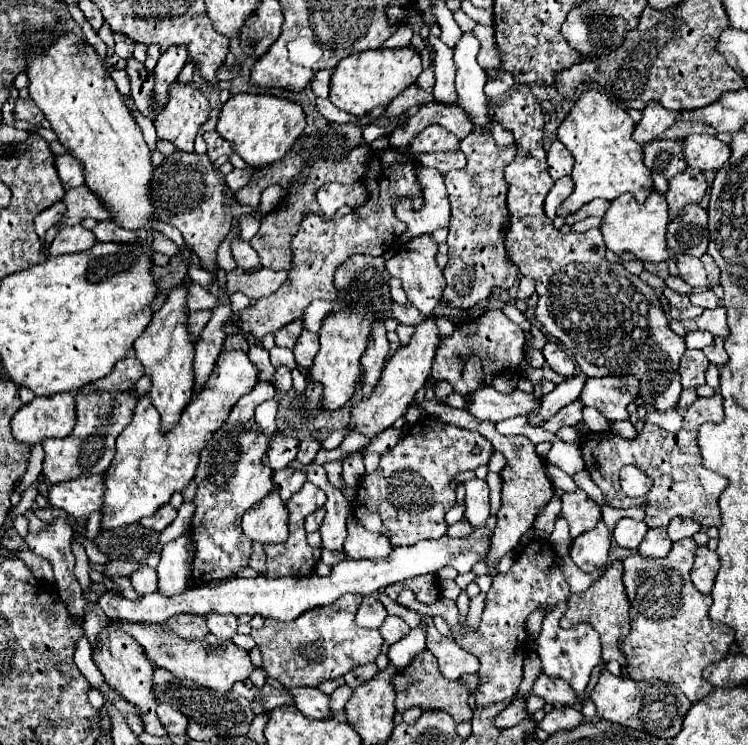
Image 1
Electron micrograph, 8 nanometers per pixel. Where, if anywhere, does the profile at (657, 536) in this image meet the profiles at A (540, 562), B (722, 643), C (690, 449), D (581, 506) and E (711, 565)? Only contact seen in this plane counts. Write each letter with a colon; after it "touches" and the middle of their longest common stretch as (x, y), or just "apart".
A: apart
B: touches (655, 557)
C: touches (657, 526)
D: apart
E: apart

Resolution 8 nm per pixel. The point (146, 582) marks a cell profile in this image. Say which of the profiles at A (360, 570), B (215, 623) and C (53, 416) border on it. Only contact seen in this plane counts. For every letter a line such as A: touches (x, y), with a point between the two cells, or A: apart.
A: touches (149, 593)
B: apart
C: apart

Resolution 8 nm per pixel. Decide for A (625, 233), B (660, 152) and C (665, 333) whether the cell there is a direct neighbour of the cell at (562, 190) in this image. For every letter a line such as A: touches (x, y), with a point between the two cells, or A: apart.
A: apart
B: apart
C: touches (544, 201)

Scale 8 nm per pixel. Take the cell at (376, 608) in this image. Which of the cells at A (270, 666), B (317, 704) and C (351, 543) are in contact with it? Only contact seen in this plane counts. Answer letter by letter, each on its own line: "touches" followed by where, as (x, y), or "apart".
A: touches (356, 621)
B: apart
C: apart

